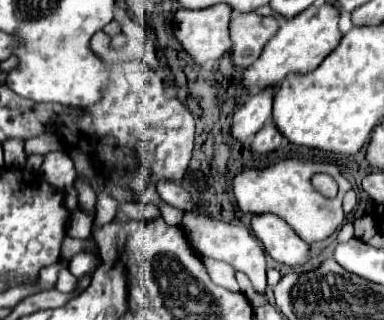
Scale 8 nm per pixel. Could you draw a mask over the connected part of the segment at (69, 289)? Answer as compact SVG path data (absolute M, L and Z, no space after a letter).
M63 269L61 273L59 273L59 279L57 279L57 291L61 291L61 293L75 293L77 291L77 279L73 279L73 275L67 271L67 269Z

